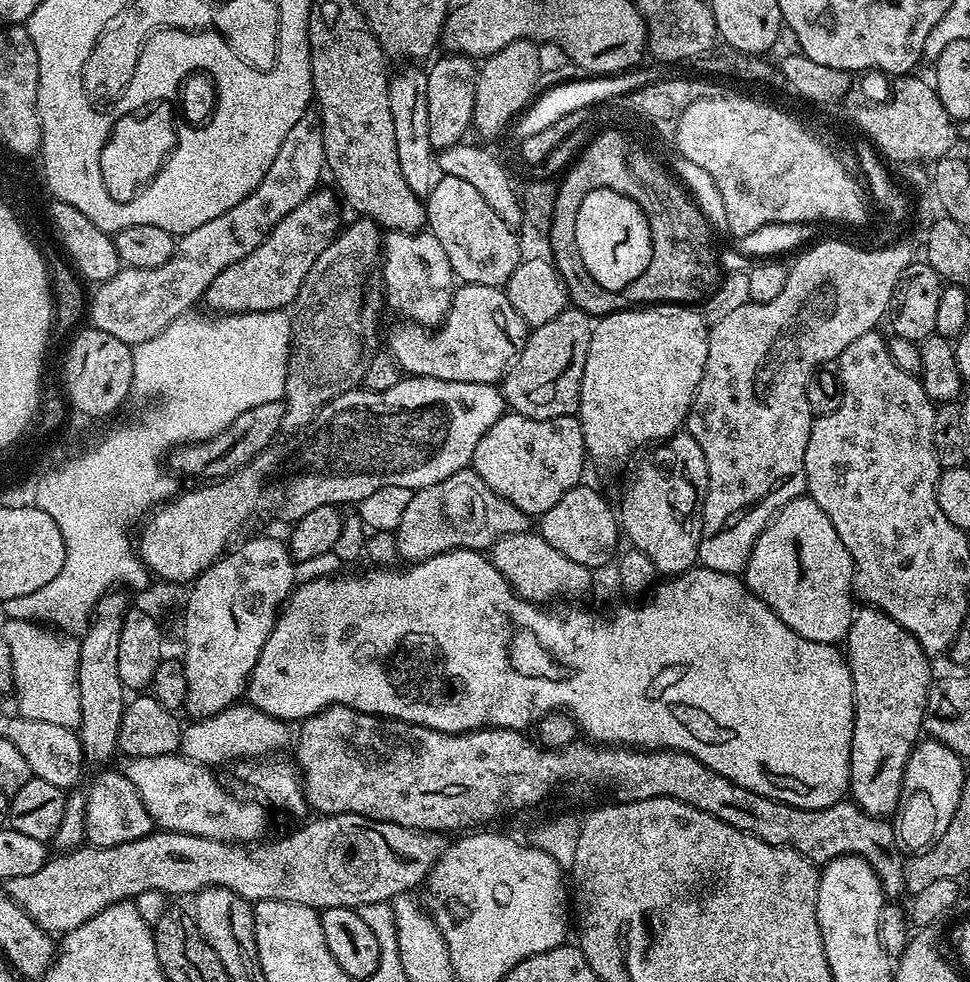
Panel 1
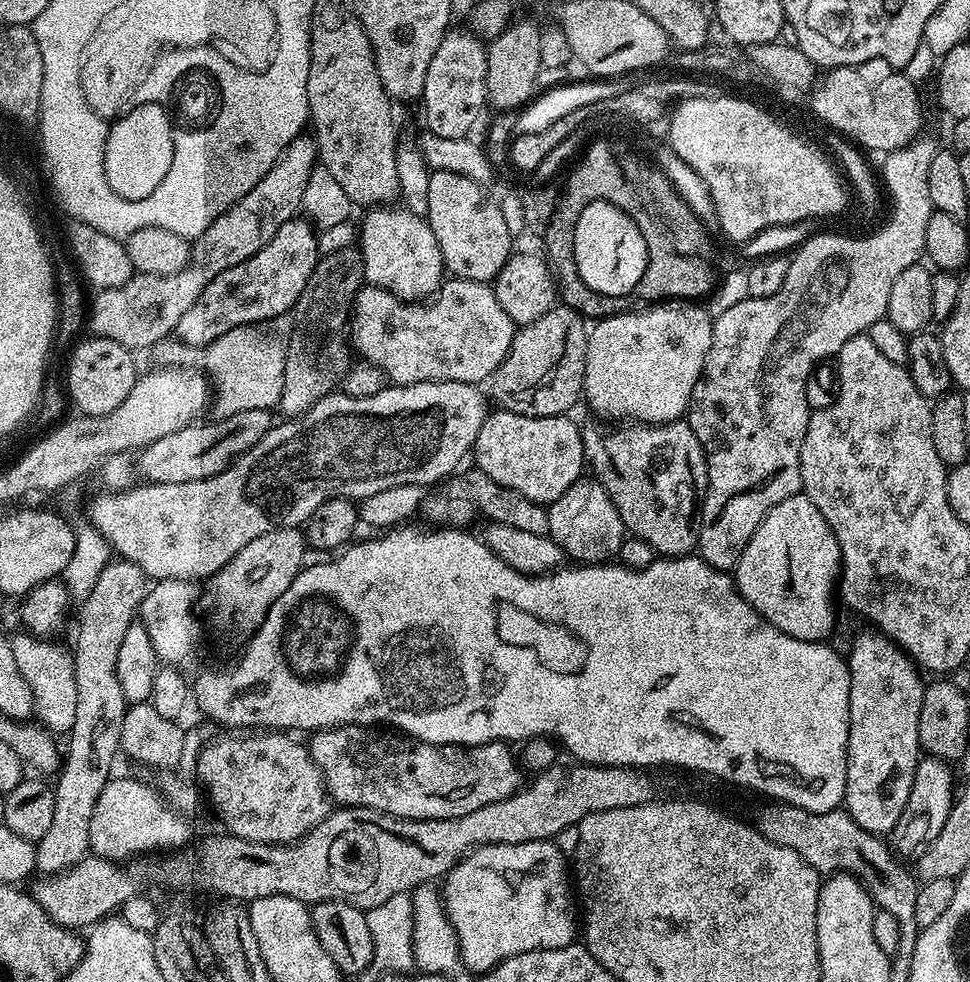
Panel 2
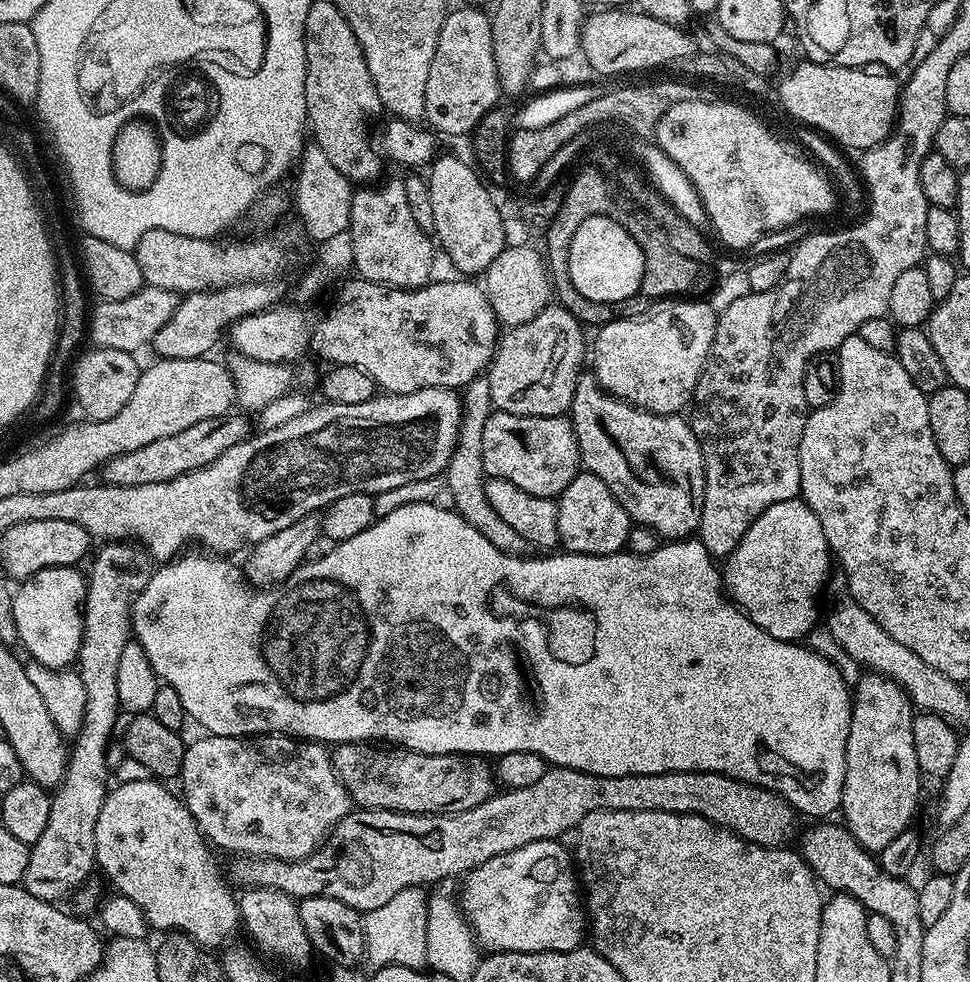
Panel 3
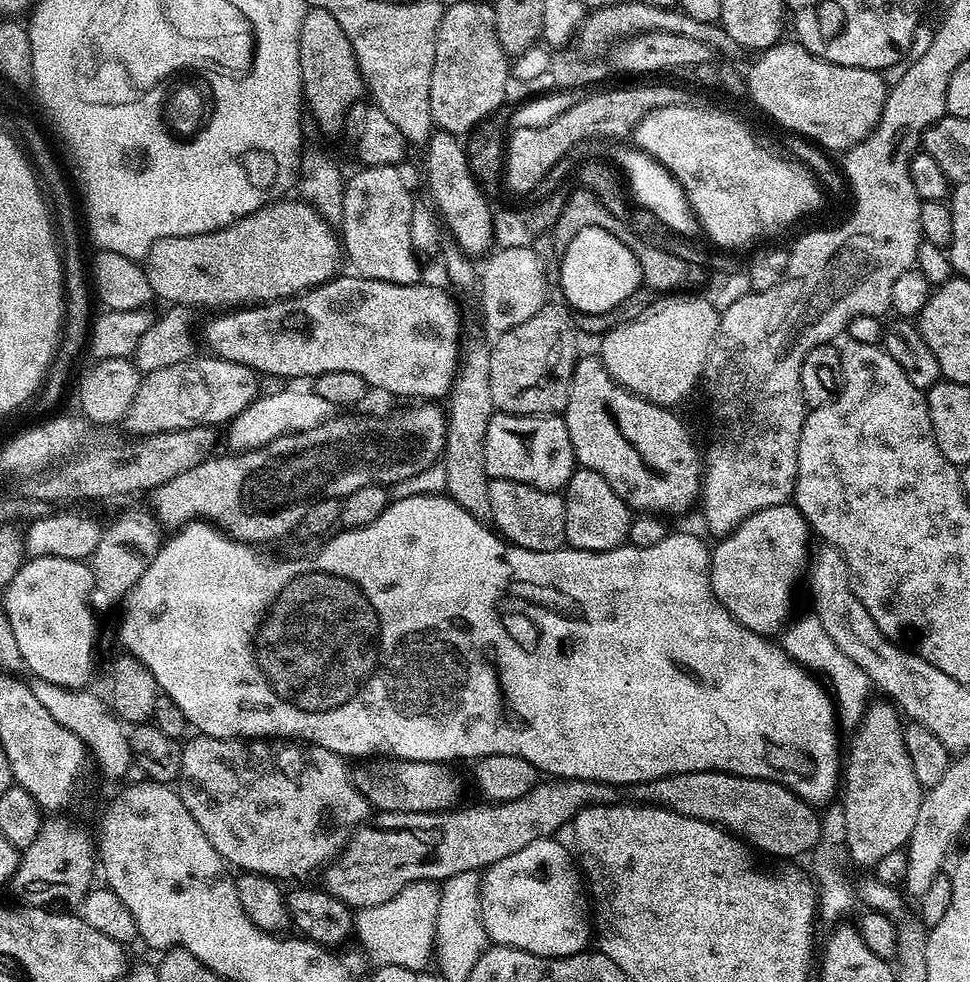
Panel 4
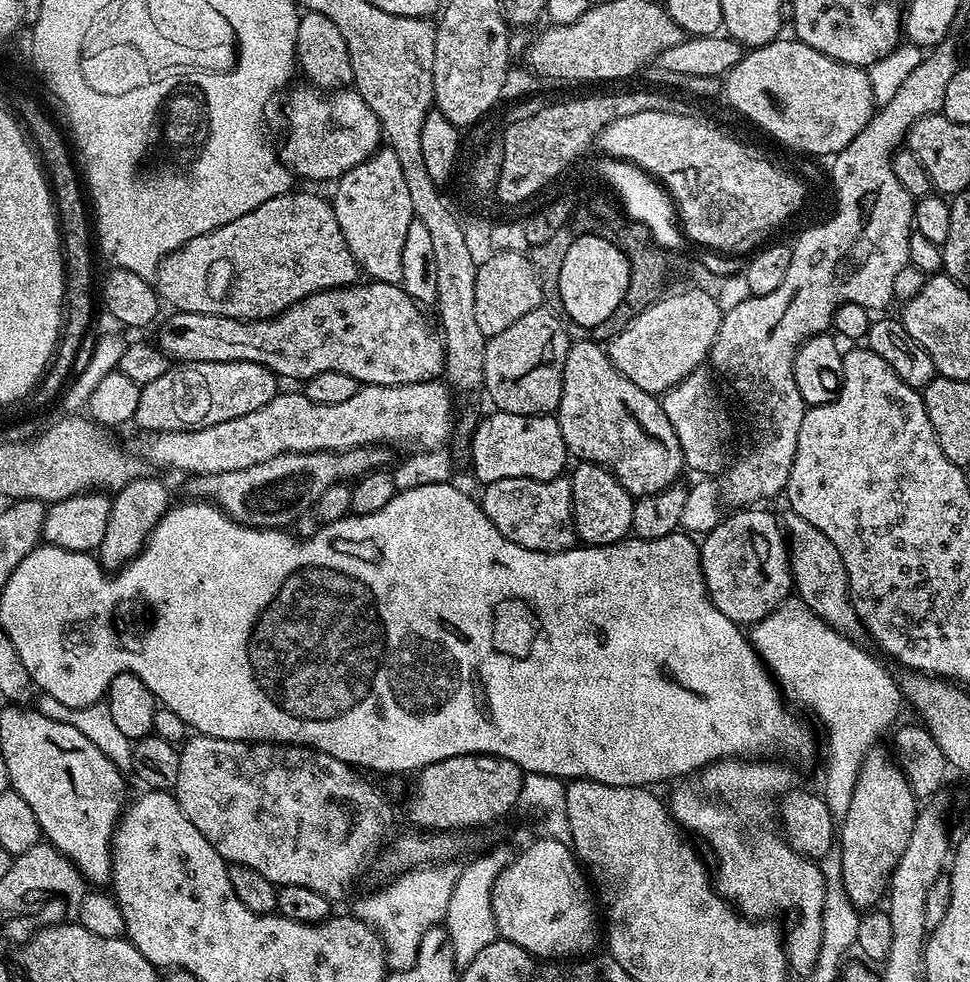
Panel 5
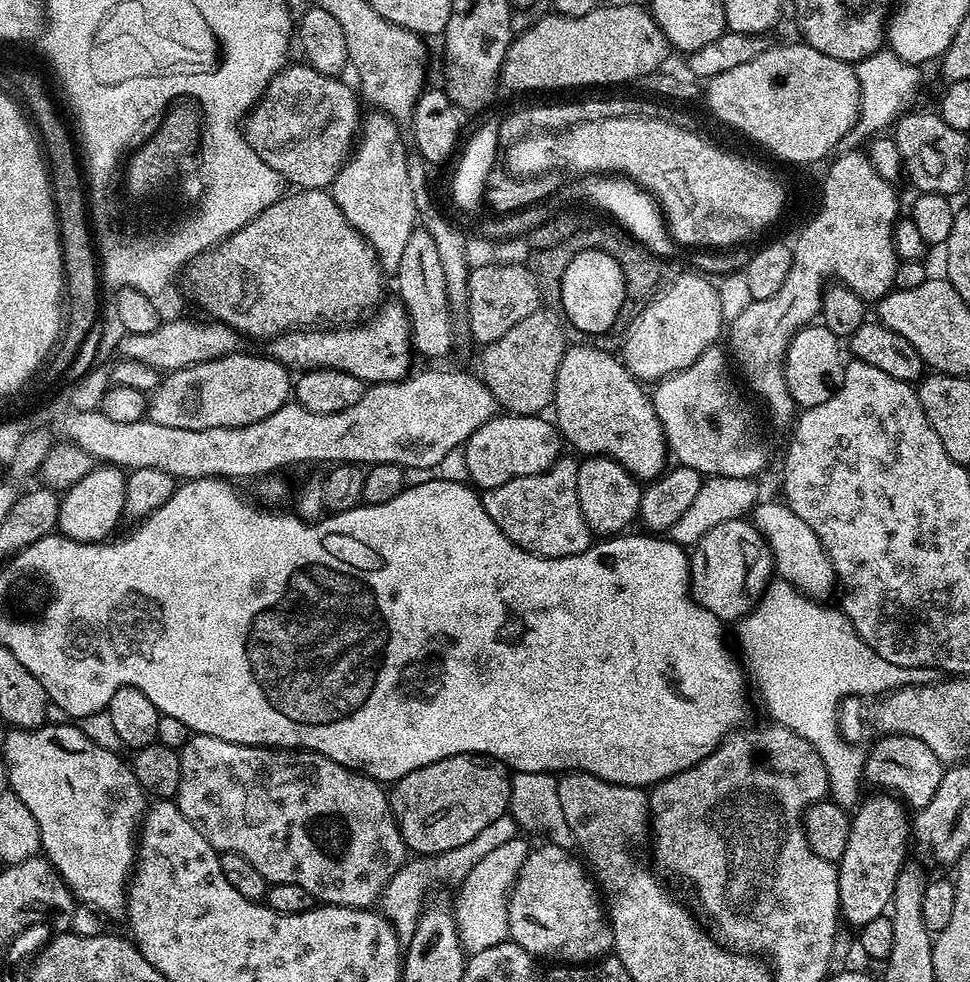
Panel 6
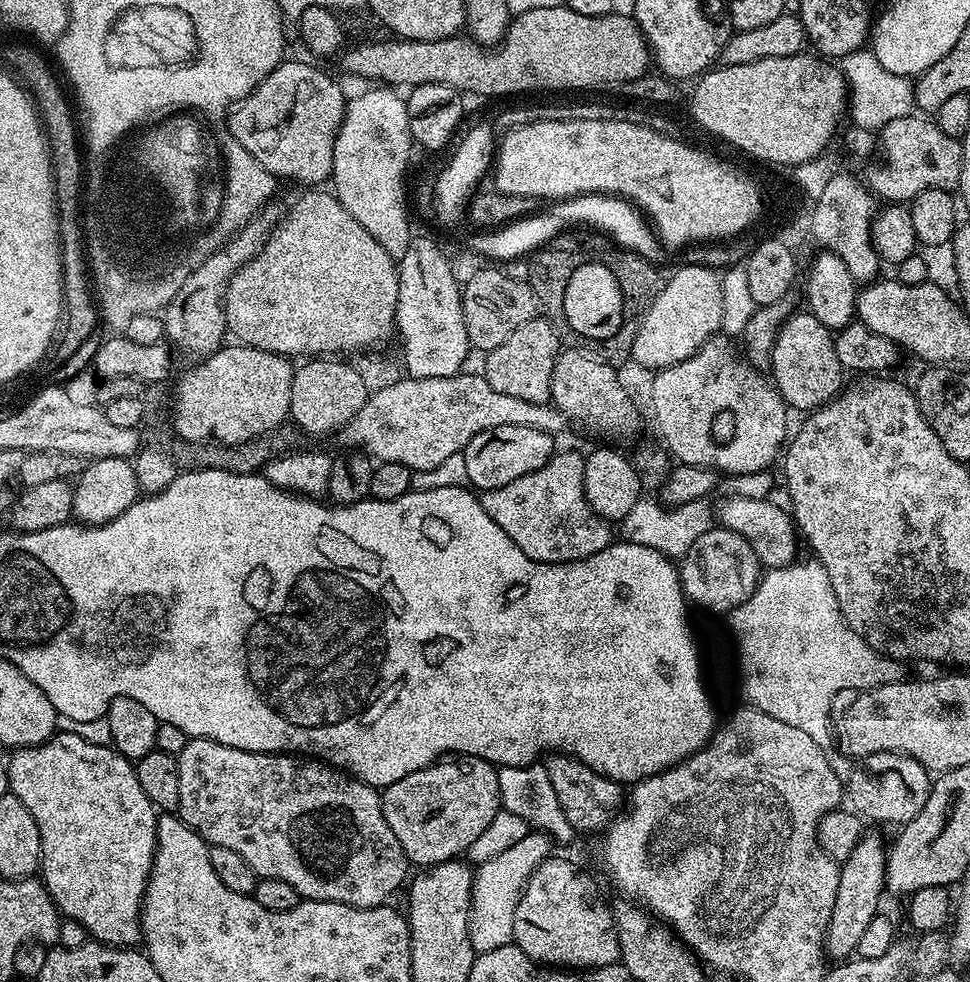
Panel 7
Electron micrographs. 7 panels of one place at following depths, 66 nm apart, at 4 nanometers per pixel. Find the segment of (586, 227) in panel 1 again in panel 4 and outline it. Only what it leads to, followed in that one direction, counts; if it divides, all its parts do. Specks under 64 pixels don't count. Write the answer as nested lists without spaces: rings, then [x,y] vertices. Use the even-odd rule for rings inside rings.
[[[589,226],[587,230],[582,230],[569,244],[563,245],[558,259],[560,261],[558,287],[564,291],[563,303],[577,313],[597,316],[603,312],[615,312],[626,303],[630,294],[641,291],[642,277],[638,258],[630,250],[630,246],[626,246],[623,238],[610,234],[610,230],[605,228]]]

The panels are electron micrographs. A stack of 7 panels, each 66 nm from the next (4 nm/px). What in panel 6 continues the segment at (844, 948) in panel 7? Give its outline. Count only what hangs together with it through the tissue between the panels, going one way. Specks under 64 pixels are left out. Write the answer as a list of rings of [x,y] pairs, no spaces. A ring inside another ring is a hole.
[[[872,794],[869,798],[861,799],[858,807],[851,813],[850,816],[850,834],[846,838],[846,850],[842,854],[842,858],[838,861],[838,867],[836,873],[838,874],[838,902],[840,903],[840,920],[843,923],[848,923],[852,930],[858,930],[862,926],[866,926],[866,922],[871,922],[872,919],[885,915],[889,911],[892,895],[894,894],[894,886],[898,882],[898,874],[905,867],[906,861],[904,861],[904,854],[908,850],[908,840],[910,844],[910,816],[906,811],[905,805],[901,801],[897,800],[895,796],[891,794]]]

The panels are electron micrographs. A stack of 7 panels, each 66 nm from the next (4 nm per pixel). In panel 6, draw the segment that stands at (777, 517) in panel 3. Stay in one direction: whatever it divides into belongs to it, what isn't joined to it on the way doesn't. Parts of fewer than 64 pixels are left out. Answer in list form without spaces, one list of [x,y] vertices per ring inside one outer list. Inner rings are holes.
[[[748,518],[727,520],[714,526],[714,530],[706,530],[691,549],[688,565],[692,575],[692,596],[697,604],[710,610],[710,614],[722,622],[738,622],[752,611],[774,576],[768,543]]]

